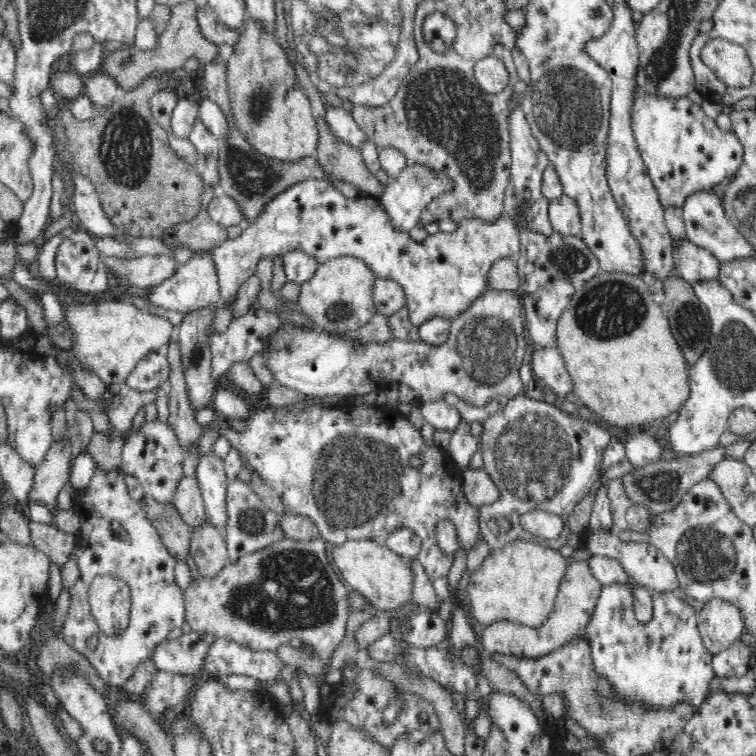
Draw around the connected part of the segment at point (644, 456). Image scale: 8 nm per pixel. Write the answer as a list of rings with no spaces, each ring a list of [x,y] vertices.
[[[646,427],[645,431],[637,431],[633,435],[624,435],[627,460],[636,468],[660,460],[663,446],[654,435],[654,429],[651,427]]]

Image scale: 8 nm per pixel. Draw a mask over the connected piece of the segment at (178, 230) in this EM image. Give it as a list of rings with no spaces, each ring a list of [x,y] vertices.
[[[204,210],[198,214],[198,220],[190,220],[167,228],[158,237],[161,242],[179,248],[188,248],[193,252],[210,252],[212,248],[224,244],[227,239],[234,240],[242,235],[244,227],[241,225],[225,228],[209,218],[210,214]]]

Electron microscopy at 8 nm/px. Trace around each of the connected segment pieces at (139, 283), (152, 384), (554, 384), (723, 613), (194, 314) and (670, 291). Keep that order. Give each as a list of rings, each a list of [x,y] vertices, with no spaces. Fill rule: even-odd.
[[[141,255],[137,256],[133,260],[127,260],[125,257],[106,256],[103,257],[104,264],[109,268],[110,275],[113,280],[120,280],[126,276],[126,280],[136,287],[142,289],[148,289],[159,285],[167,278],[173,276],[176,273],[178,266],[178,260],[168,255]]]
[[[148,353],[129,374],[126,382],[130,388],[140,392],[153,392],[162,384],[167,387],[170,365],[167,357]]]
[[[557,347],[531,348],[531,370],[536,374],[534,378],[544,382],[555,394],[564,396],[573,390],[572,379]]]
[[[712,598],[697,614],[698,630],[704,647],[711,656],[729,648],[740,640],[744,630],[744,615],[739,608],[722,598]]]
[[[204,306],[198,310],[183,314],[183,323],[178,334],[180,364],[183,366],[183,382],[185,384],[186,398],[192,407],[208,407],[212,405],[213,395],[217,388],[217,380],[212,377],[211,348],[209,338],[214,329],[216,307]]]
[[[675,274],[668,276],[664,282],[666,286],[666,300],[664,304],[661,305],[661,308],[663,314],[666,315],[669,320],[674,338],[677,339],[678,346],[680,346],[680,350],[682,350],[682,354],[684,358],[686,358],[685,361],[689,368],[690,365],[694,365],[698,362],[698,358],[703,356],[708,342],[710,342],[711,328],[709,313],[707,312],[706,306],[696,297],[692,284]]]

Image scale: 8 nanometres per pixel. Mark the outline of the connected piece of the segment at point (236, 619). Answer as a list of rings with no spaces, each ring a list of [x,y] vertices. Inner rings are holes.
[[[290,537],[284,538],[281,541],[274,542],[270,546],[263,547],[260,550],[254,551],[247,555],[242,555],[238,562],[232,562],[224,565],[218,572],[216,577],[206,578],[199,577],[197,581],[190,580],[189,588],[183,588],[182,600],[185,606],[185,620],[190,625],[194,632],[203,632],[204,634],[211,634],[214,639],[228,639],[237,644],[248,647],[254,651],[272,651],[280,648],[284,644],[289,644],[294,638],[302,639],[303,643],[312,646],[316,652],[319,652],[320,659],[324,663],[328,663],[338,649],[344,634],[346,634],[346,622],[348,622],[347,604],[346,604],[346,590],[348,585],[338,580],[336,572],[330,566],[330,560],[326,556],[326,546],[324,546],[324,539],[316,538],[307,541],[295,541]]]

